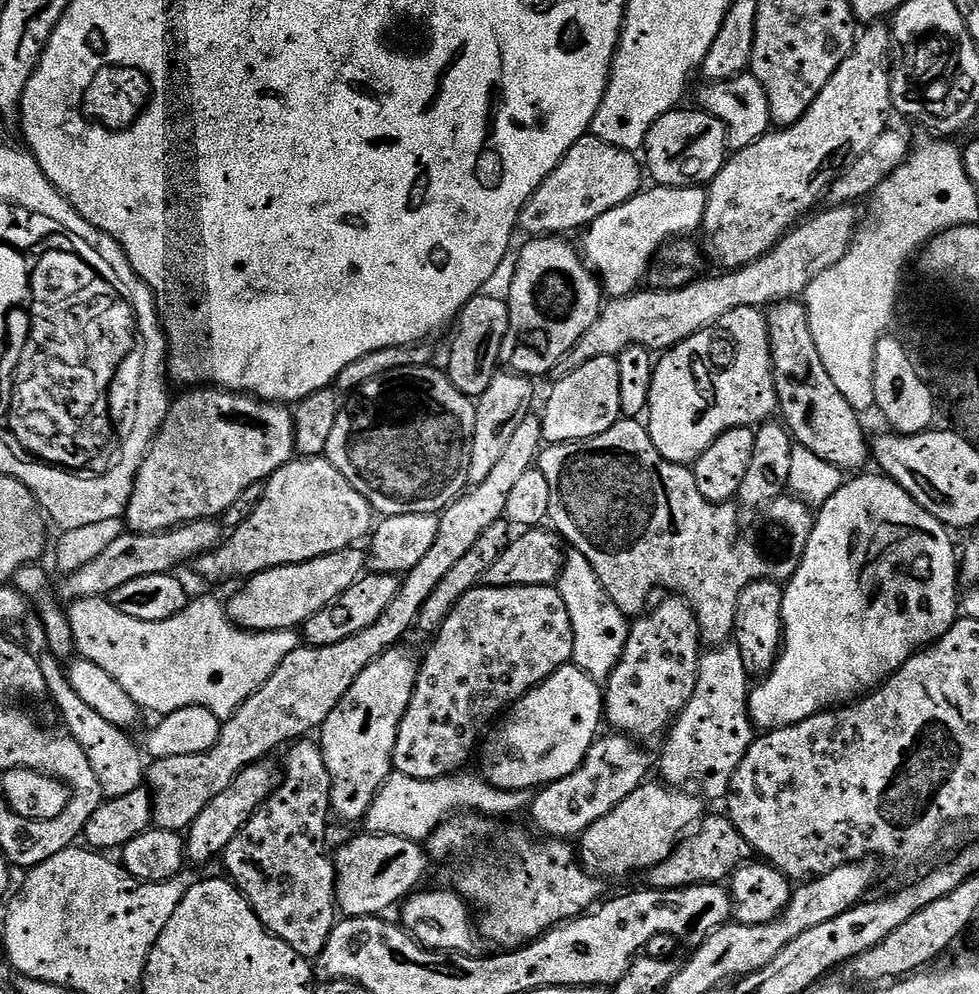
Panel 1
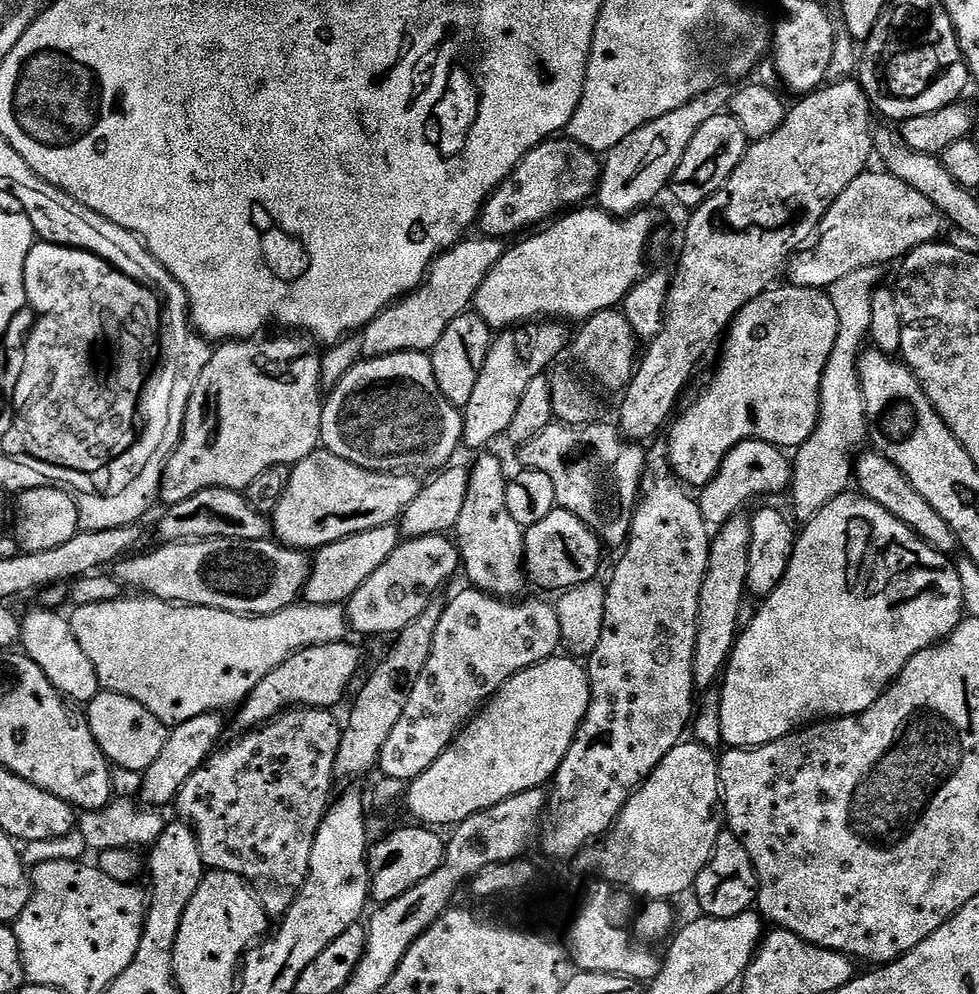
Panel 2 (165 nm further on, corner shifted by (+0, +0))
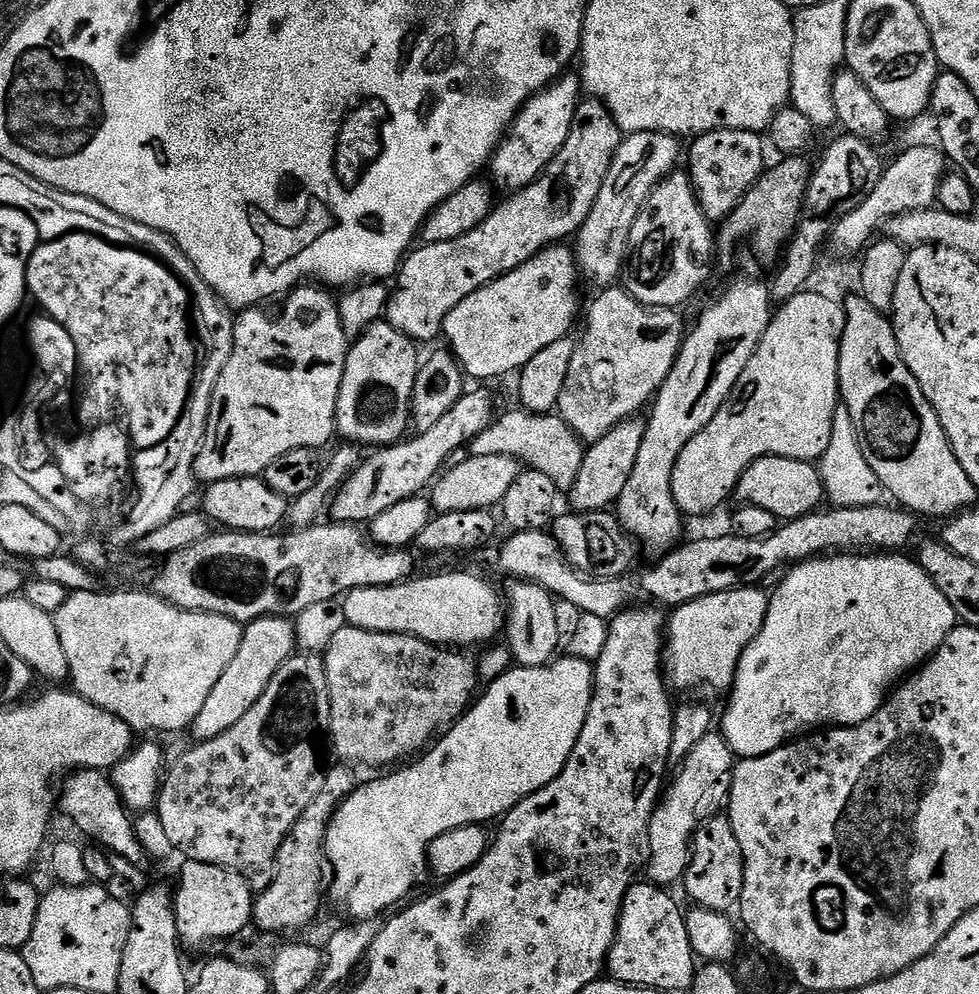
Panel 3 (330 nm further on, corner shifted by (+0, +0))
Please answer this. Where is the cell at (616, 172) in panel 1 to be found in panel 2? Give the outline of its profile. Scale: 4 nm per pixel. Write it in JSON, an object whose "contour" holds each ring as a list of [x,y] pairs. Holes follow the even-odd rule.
{"contour":[[[571,138],[546,140],[530,150],[530,154],[526,154],[520,165],[489,196],[480,212],[478,228],[488,238],[519,237],[523,228],[535,229],[565,210],[587,205],[591,201],[588,199],[597,195],[601,171],[597,153],[575,144]]]}

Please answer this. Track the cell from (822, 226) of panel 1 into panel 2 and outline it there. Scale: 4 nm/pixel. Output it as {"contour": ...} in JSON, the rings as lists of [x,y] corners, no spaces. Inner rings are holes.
{"contour":[[[864,171],[858,178],[854,178],[854,182],[850,182],[846,190],[842,190],[842,194],[838,194],[830,210],[826,210],[822,222],[818,222],[812,237],[802,248],[797,248],[792,253],[786,276],[792,279],[789,281],[795,287],[828,290],[834,282],[838,282],[838,278],[846,278],[846,274],[854,274],[854,270],[880,268],[891,260],[899,261],[918,246],[941,239],[940,231],[946,228],[946,221],[934,206],[934,202],[930,202],[930,198],[922,198],[922,194],[914,190],[914,186],[906,186],[906,182],[894,178],[886,171],[872,171]]]}

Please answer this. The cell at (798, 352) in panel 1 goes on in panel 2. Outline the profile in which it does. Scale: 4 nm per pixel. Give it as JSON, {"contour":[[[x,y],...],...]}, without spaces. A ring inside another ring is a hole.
{"contour":[[[868,450],[861,460],[859,457],[854,464],[854,484],[855,487],[860,487],[857,488],[859,495],[865,496],[870,502],[878,502],[882,510],[894,514],[898,522],[910,526],[910,530],[914,530],[914,534],[922,537],[934,550],[945,554],[957,551],[954,530],[950,530],[950,526],[942,522],[938,510],[934,510],[934,506],[930,506],[930,502],[926,502],[926,498],[922,498],[922,494],[918,494],[914,486],[910,486],[906,474],[902,474],[902,470],[889,462],[885,456],[879,456],[875,450]]]}

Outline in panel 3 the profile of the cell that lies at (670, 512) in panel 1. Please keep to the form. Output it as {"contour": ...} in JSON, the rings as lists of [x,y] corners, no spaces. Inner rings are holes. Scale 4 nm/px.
{"contour":[[[515,410],[493,420],[485,432],[478,434],[470,445],[471,455],[502,454],[519,460],[525,469],[546,474],[557,489],[571,489],[574,478],[578,478],[578,470],[582,470],[585,441],[576,435],[567,422],[559,414],[535,416],[532,412]]]}

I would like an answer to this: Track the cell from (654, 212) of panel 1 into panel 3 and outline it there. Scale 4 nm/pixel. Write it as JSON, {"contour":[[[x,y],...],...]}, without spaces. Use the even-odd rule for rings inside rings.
{"contour":[[[563,243],[553,244],[544,248],[534,258],[530,258],[514,271],[490,281],[486,286],[474,290],[470,298],[458,302],[444,323],[443,339],[448,339],[450,349],[465,377],[476,379],[476,382],[488,382],[495,376],[504,376],[507,372],[519,373],[520,369],[543,350],[550,342],[558,342],[558,338],[569,335],[573,330],[572,323],[576,320],[576,311],[580,308],[580,296],[576,293],[576,283],[581,283],[582,277],[577,259],[571,247]]]}

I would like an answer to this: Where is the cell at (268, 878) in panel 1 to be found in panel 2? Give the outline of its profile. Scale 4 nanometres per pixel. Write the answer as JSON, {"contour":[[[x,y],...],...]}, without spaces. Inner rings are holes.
{"contour":[[[289,708],[273,718],[264,727],[245,731],[241,735],[244,736],[241,740],[234,741],[229,748],[221,747],[213,752],[202,767],[194,770],[194,774],[190,774],[190,778],[186,778],[186,786],[182,786],[182,790],[174,801],[174,809],[176,808],[177,814],[180,815],[177,817],[196,834],[198,850],[202,854],[205,869],[214,872],[229,872],[244,877],[248,887],[260,899],[260,905],[263,906],[264,912],[269,918],[283,918],[288,913],[290,906],[294,906],[294,902],[308,877],[310,850],[314,850],[314,838],[318,834],[318,826],[322,826],[324,814],[330,807],[330,797],[333,795],[332,780],[334,781],[336,776],[336,759],[338,758],[338,746],[342,731],[341,721],[336,721],[336,714],[335,711],[327,708]]]}

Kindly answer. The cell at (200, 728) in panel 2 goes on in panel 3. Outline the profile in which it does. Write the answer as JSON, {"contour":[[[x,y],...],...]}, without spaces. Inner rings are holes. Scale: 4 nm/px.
{"contour":[[[263,616],[253,620],[244,628],[244,637],[240,643],[238,654],[234,654],[234,662],[222,670],[222,678],[214,682],[214,690],[206,698],[202,710],[196,715],[196,721],[190,731],[197,741],[218,738],[218,734],[226,734],[230,726],[241,721],[250,711],[250,706],[266,694],[266,686],[270,686],[270,678],[278,674],[280,667],[297,651],[296,625],[291,619],[283,616]]]}

